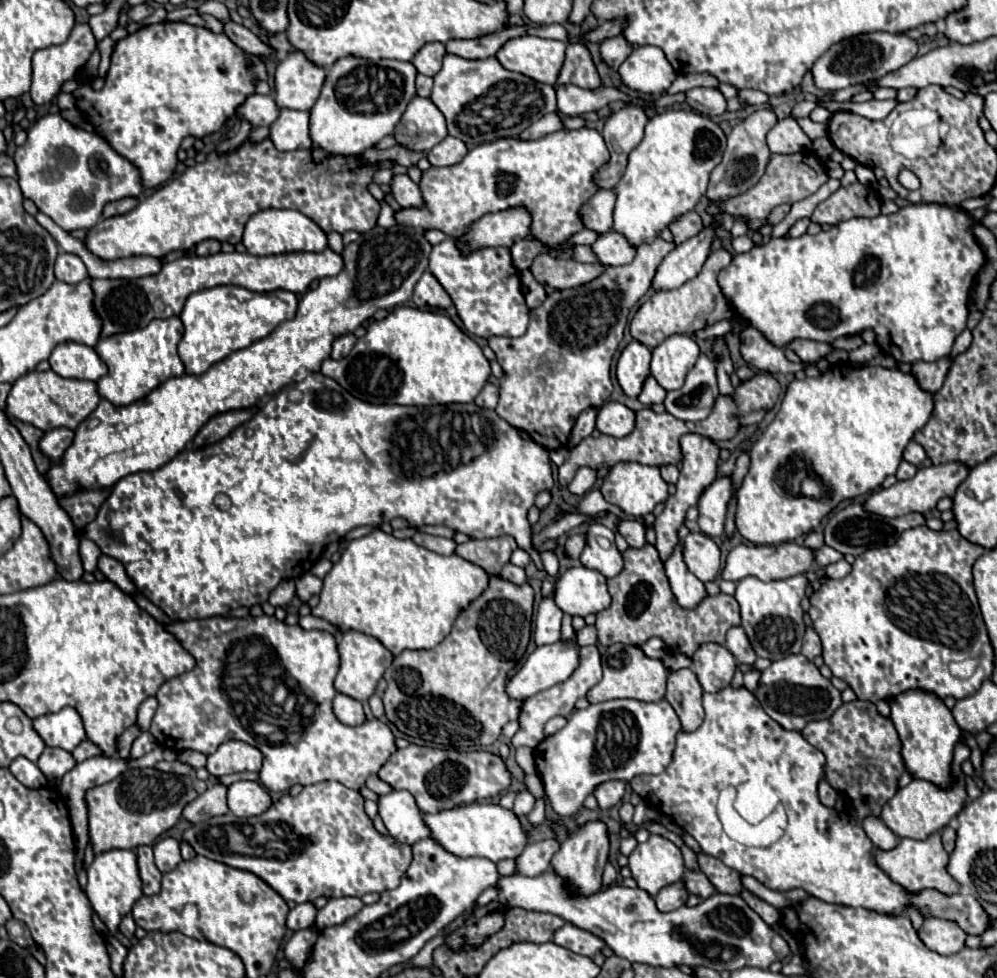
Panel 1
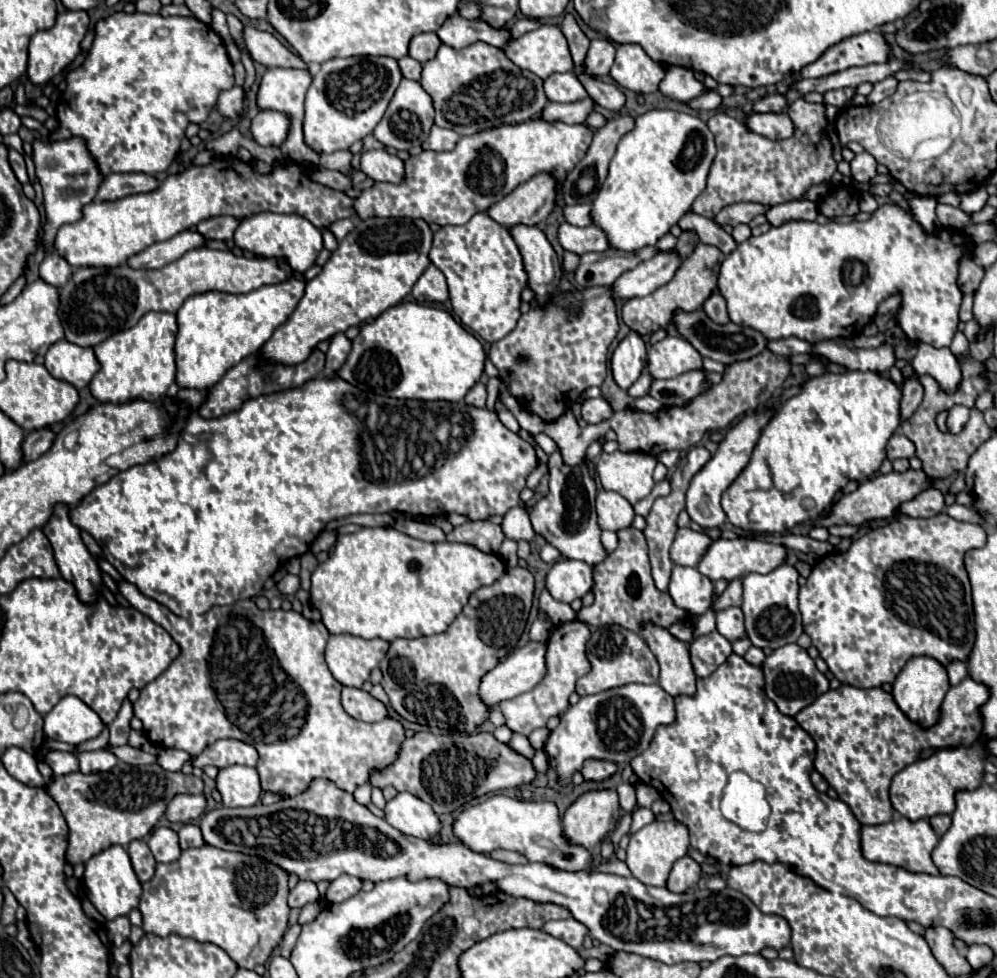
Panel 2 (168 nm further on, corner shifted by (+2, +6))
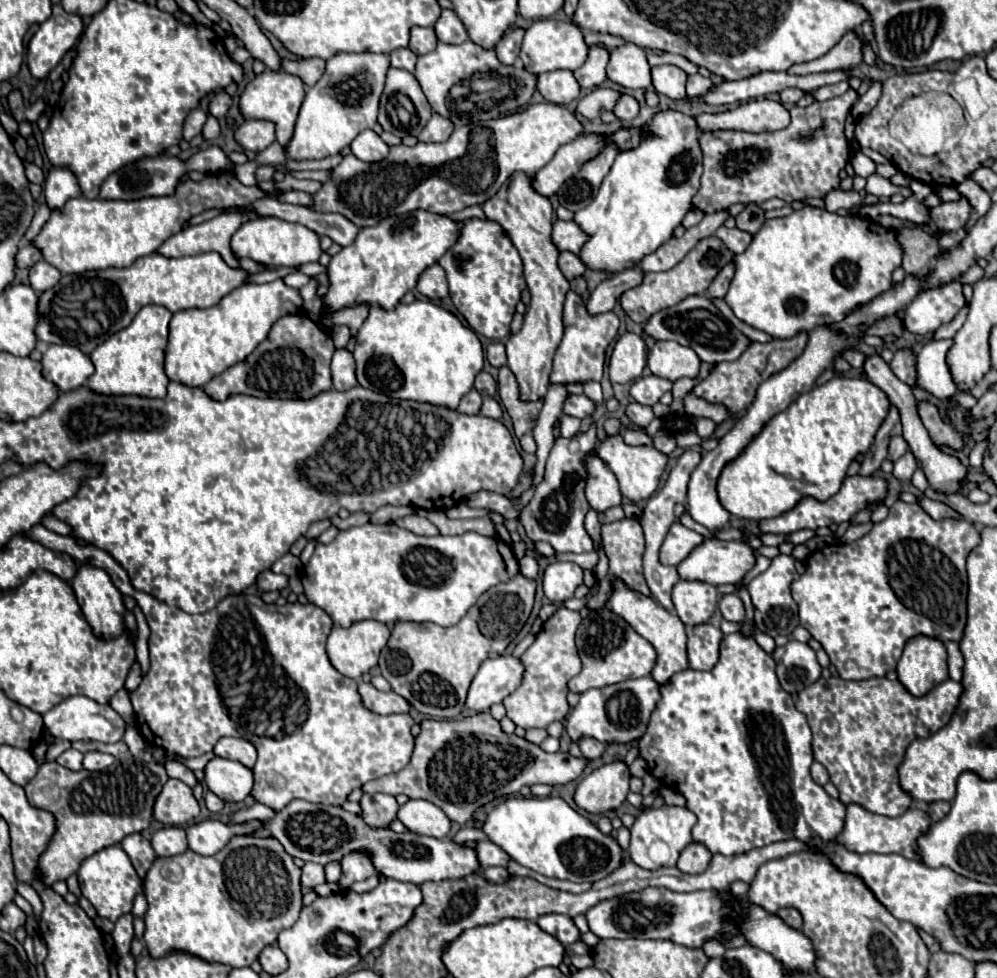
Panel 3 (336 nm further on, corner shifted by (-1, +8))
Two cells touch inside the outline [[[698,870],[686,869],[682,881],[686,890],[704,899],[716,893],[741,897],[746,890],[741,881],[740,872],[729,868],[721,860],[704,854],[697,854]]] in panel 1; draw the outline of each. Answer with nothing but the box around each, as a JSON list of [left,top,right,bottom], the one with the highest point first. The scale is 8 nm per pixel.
[[697,851,746,897],[682,869,715,899]]

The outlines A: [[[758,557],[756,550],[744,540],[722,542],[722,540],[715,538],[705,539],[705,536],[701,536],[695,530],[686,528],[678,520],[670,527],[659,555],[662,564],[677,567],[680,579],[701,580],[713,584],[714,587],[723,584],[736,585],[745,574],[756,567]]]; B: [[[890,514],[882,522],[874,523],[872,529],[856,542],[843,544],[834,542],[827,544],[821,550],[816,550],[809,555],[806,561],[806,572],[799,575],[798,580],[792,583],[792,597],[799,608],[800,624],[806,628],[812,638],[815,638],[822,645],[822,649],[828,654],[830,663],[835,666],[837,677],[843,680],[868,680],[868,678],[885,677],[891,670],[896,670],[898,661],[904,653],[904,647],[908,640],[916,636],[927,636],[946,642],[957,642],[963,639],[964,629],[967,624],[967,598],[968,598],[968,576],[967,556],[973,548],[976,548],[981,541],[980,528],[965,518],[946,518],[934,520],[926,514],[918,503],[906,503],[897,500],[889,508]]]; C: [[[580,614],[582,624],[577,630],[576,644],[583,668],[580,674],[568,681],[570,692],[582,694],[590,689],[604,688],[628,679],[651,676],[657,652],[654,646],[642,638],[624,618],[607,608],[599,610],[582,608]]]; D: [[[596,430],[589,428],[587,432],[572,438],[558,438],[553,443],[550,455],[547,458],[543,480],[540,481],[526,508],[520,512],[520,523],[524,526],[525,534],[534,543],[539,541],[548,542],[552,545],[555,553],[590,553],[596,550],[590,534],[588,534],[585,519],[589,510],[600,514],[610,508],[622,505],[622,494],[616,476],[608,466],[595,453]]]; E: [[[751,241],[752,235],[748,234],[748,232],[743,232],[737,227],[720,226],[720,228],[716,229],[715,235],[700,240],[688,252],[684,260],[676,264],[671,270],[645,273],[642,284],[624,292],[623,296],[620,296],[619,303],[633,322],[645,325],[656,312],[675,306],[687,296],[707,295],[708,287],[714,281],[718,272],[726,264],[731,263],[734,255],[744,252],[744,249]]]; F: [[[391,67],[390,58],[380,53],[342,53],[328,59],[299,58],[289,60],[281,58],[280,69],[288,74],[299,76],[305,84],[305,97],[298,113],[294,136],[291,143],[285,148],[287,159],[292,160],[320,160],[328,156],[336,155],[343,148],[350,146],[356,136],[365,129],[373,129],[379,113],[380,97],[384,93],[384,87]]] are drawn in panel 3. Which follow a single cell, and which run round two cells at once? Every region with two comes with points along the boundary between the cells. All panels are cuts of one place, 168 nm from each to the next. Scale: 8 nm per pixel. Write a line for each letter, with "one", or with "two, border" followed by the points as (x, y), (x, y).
A: two, border (705, 539), (696, 545), (677, 567)
B: one
C: one
D: two, border (594, 453), (586, 459), (588, 475), (584, 489), (586, 499), (591, 508)
E: two, border (715, 234), (725, 245), (735, 254)
F: two, border (325, 61), (320, 77), (311, 85), (306, 86)

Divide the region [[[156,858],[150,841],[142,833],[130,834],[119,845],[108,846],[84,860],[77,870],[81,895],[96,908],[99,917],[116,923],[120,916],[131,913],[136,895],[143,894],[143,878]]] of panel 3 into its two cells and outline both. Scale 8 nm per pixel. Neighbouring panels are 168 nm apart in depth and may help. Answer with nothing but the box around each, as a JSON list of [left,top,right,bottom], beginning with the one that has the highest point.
[[119,833,157,879],[77,845,143,922]]

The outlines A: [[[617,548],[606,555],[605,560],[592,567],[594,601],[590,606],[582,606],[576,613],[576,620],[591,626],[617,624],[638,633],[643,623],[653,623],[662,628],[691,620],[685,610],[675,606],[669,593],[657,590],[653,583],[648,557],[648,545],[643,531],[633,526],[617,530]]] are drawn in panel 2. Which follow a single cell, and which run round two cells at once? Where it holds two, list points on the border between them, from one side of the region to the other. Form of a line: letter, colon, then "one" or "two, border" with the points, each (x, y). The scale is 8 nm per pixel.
A: one

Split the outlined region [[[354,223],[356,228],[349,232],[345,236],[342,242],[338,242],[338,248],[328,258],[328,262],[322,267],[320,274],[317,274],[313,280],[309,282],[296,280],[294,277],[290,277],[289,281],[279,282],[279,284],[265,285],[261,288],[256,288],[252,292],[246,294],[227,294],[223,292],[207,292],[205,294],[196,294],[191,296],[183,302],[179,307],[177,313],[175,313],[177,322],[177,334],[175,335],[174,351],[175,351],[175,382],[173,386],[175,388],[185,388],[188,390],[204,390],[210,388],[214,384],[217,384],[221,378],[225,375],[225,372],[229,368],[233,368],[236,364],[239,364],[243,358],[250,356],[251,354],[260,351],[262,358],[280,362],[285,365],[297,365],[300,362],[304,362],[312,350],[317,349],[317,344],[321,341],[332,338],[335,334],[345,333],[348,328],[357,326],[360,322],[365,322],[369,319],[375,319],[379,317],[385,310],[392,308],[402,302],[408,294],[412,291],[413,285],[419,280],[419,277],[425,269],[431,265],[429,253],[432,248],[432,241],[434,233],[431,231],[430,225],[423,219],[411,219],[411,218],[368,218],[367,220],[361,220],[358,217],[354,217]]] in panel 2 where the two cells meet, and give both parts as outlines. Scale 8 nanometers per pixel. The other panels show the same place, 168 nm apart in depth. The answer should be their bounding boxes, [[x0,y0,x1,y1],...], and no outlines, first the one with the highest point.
[[260,217,434,365],[173,277,305,390]]

